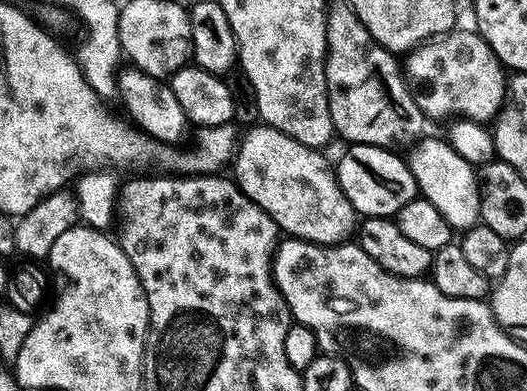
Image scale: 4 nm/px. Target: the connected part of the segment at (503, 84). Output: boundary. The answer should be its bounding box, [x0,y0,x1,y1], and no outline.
[403,28,507,124]

